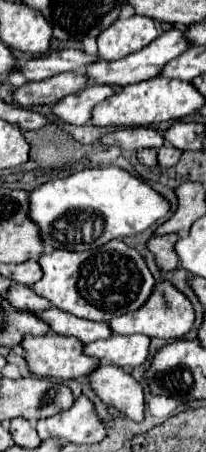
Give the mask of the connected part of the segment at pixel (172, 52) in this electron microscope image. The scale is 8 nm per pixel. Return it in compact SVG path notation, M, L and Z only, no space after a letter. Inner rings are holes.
M170 29L162 35L158 35L154 39L154 43L146 45L142 51L136 51L134 55L128 55L126 59L116 59L114 63L106 63L106 61L94 61L86 67L86 77L96 83L96 85L112 85L112 87L124 87L124 85L130 85L130 83L140 83L140 81L146 81L146 79L152 79L158 75L158 71L168 63L172 61L174 57L178 57L184 49L188 47L186 39L182 39L182 31L180 29Z

